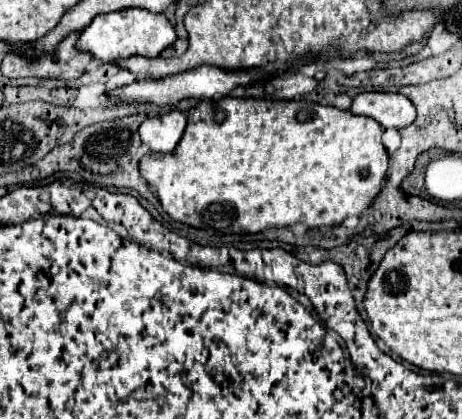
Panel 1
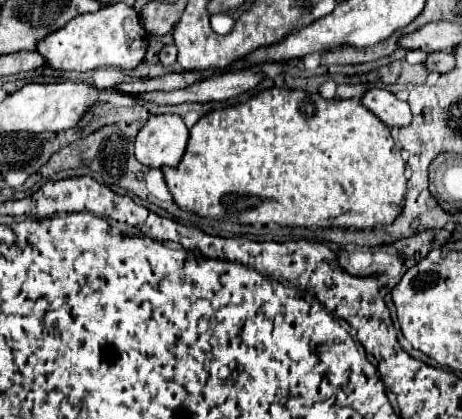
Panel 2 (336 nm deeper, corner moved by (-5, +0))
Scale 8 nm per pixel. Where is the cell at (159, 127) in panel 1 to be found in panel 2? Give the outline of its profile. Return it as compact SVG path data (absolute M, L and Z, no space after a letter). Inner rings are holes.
M152 115L136 137L136 159L146 167L176 167L188 143L180 115Z

